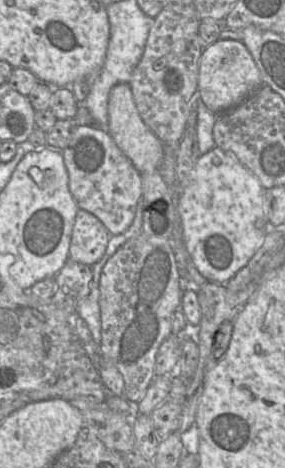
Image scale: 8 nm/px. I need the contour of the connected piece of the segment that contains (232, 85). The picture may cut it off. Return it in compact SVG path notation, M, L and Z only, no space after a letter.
M218 39L203 49L199 61L198 90L204 104L214 114L239 105L262 85L260 70L242 41Z

